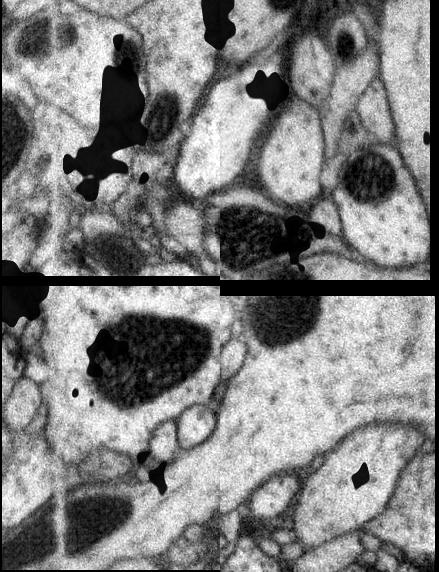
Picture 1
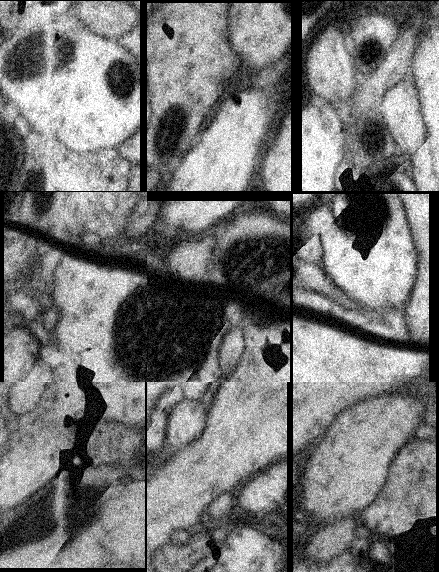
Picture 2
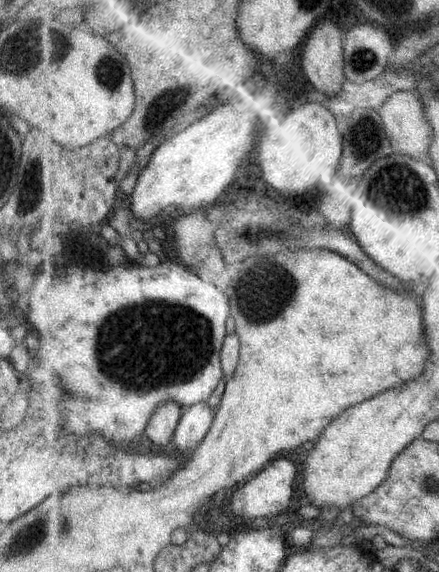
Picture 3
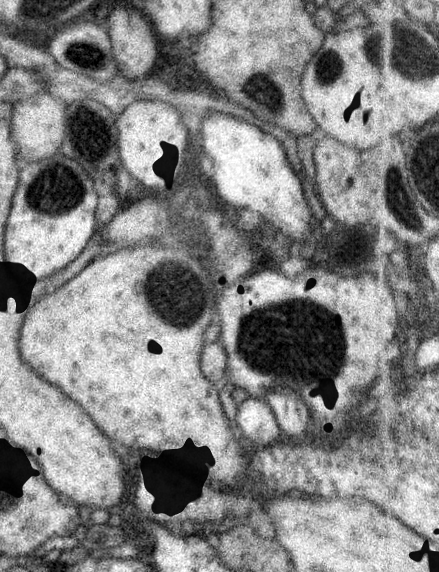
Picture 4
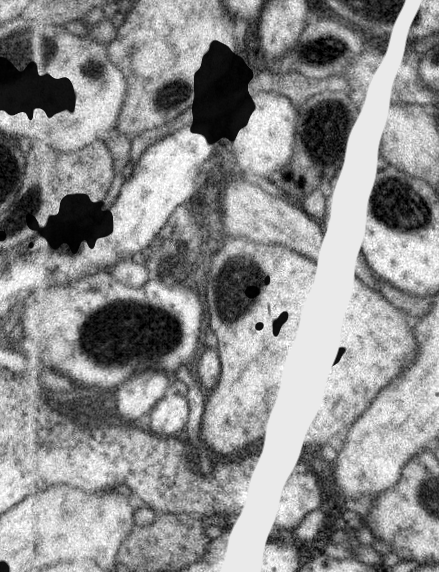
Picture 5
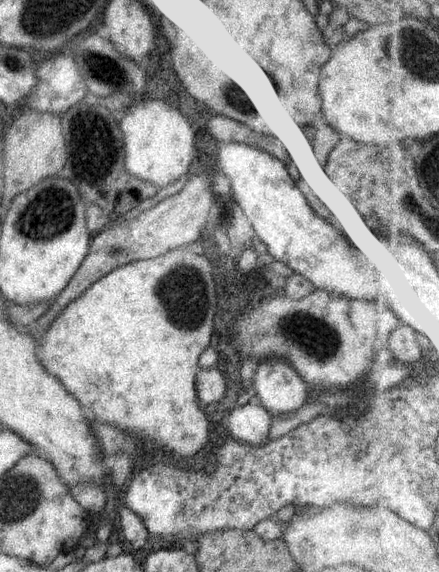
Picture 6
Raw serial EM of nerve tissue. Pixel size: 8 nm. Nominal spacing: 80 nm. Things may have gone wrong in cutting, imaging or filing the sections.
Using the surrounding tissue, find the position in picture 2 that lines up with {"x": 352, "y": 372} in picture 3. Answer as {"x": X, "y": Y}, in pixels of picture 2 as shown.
{"x": 342, "y": 363}

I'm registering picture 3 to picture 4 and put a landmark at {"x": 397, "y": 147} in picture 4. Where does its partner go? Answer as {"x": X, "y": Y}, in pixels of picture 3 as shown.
{"x": 32, "y": 147}

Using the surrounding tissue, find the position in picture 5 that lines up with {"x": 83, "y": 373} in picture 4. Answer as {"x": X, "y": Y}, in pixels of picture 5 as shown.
{"x": 363, "y": 380}

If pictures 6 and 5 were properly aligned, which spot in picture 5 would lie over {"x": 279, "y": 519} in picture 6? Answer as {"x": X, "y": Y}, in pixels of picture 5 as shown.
{"x": 126, "y": 506}

